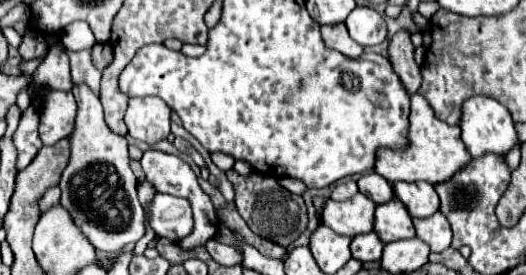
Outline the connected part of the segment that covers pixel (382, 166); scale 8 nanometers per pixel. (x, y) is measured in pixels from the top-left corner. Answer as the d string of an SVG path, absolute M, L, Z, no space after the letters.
M419 94L411 96L409 122L411 122L411 130L409 130L411 148L407 148L403 152L381 148L377 152L375 172L381 174L387 182L395 184L401 180L405 180L405 182L423 180L423 182L437 186L443 180L449 180L449 176L455 176L455 172L461 172L461 168L465 168L465 164L469 164L471 156L461 140L461 128L449 126L443 120L437 120L437 116L433 114L433 108L429 108L425 98L421 98Z

